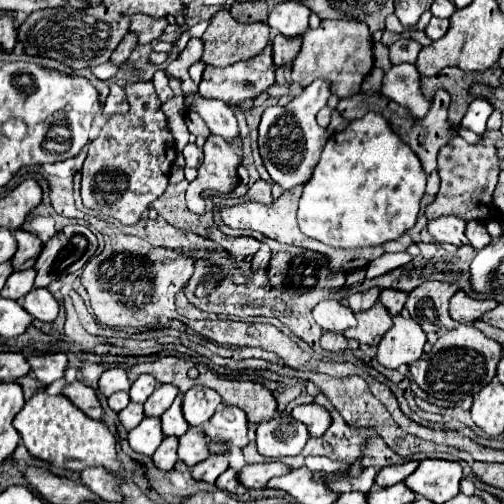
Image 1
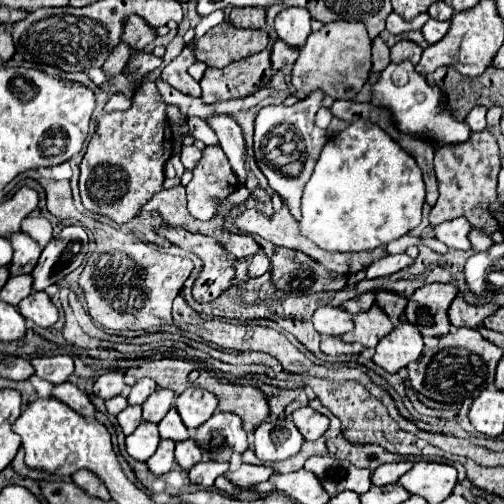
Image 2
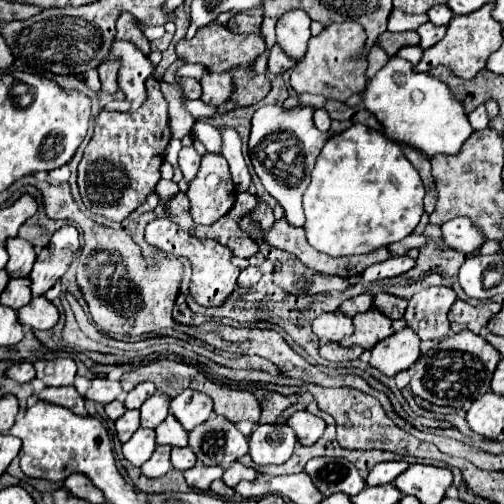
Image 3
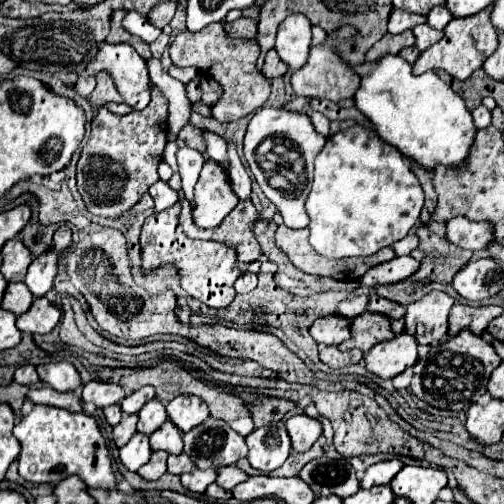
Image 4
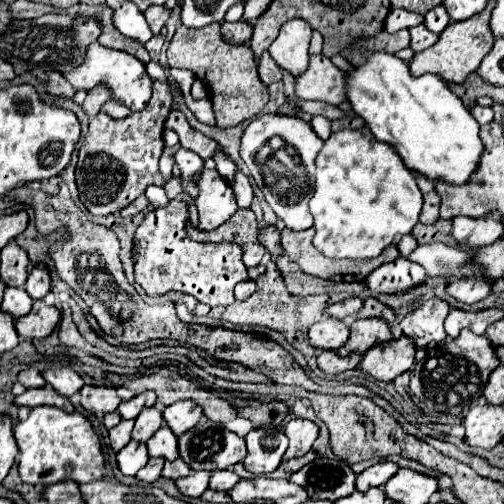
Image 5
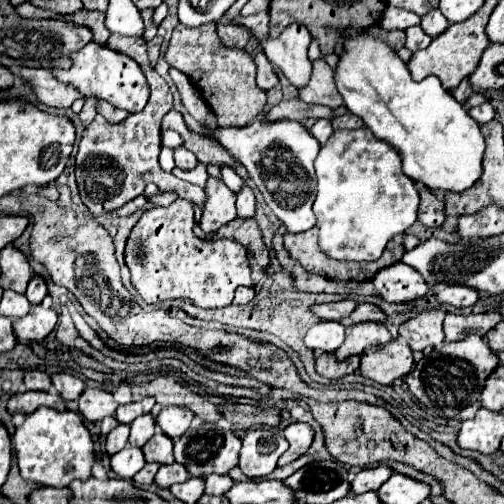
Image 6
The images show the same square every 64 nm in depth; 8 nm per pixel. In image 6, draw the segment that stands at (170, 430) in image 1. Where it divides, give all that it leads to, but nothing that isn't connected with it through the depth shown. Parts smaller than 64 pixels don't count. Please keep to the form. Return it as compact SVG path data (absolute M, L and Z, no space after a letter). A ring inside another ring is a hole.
M156 432L148 444L142 446L142 454L146 462L158 462L158 464L172 464L174 456L172 456L172 440L168 440L168 436L160 436L160 432Z

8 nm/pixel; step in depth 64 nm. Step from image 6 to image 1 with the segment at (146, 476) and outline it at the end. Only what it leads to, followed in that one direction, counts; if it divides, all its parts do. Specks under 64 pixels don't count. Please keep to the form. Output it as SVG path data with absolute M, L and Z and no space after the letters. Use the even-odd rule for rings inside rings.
M176 436L164 438L162 444L158 446L158 450L152 454L152 462L158 470L172 470L176 464Z

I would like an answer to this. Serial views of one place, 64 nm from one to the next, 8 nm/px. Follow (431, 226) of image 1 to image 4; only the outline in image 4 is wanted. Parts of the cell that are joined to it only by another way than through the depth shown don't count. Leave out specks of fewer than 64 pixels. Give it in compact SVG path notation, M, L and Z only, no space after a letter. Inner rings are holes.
M464 216L448 222L448 240L466 250L482 250L494 242L494 226L490 222L474 222Z

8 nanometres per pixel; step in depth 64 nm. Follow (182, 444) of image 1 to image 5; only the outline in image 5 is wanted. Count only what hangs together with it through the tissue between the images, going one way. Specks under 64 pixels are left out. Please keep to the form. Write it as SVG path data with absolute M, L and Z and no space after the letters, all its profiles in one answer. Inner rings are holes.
M174 460L174 462L166 462L164 468L162 468L162 478L168 478L168 480L178 480L178 478L184 478L188 476L192 470L188 468L188 464L184 464L184 460Z

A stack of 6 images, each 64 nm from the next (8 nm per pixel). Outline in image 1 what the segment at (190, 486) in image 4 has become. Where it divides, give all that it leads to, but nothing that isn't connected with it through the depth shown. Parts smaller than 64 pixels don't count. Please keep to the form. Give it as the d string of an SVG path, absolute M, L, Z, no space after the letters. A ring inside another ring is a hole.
M208 456L192 468L192 478L214 484L224 470L228 470L228 456Z

